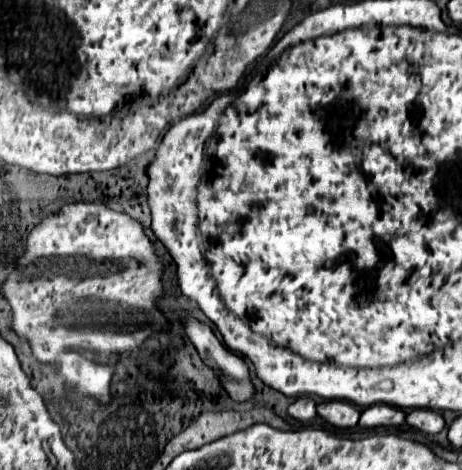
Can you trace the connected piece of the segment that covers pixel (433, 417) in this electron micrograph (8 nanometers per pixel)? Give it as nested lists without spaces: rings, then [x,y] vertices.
[[[410,410],[406,416],[406,424],[424,434],[438,434],[444,428],[444,418],[440,412],[432,410]]]

